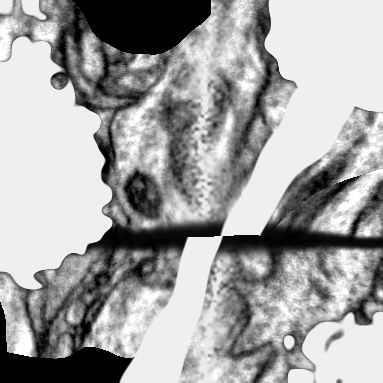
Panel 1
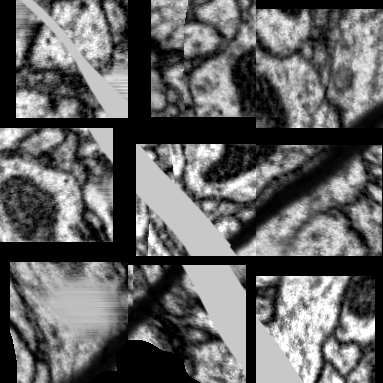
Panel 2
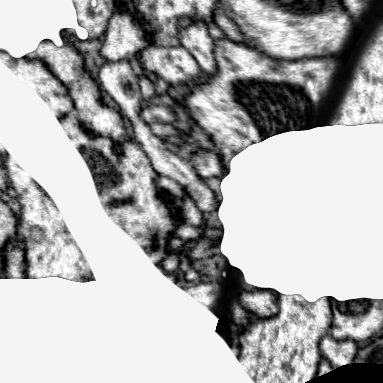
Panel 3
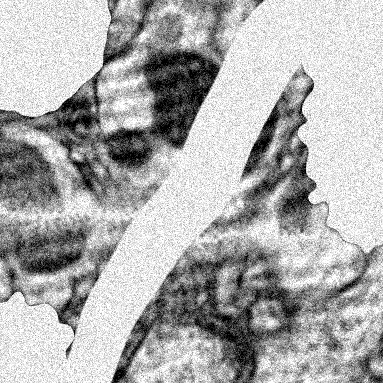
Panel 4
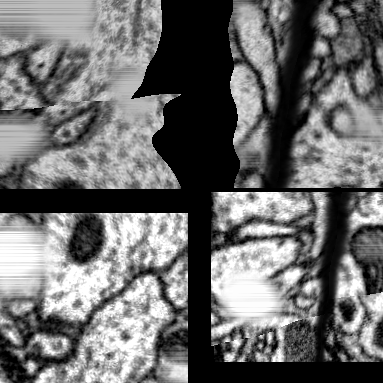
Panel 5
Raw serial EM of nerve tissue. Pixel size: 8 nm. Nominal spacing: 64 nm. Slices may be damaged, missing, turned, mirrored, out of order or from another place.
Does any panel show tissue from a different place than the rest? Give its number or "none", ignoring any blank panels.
none

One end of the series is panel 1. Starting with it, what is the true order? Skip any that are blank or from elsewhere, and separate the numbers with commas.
1, 4, 5, 2, 3

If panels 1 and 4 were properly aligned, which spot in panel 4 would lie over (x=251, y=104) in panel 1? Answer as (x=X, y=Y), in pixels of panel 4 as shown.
(x=296, y=114)

